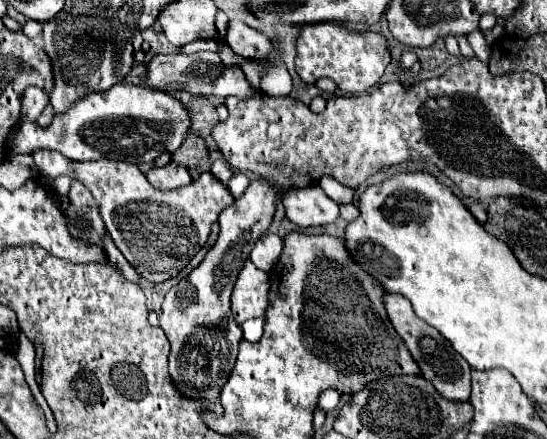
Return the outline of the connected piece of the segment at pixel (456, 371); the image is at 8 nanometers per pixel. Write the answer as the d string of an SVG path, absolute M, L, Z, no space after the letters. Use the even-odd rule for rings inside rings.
M385 292L383 304L387 310L387 316L397 330L397 334L403 338L407 350L415 358L415 362L421 366L421 376L431 380L433 386L439 390L441 396L453 400L453 402L467 402L471 394L471 368L469 364L451 348L451 344L429 324L419 320L411 308L411 302L405 296Z

